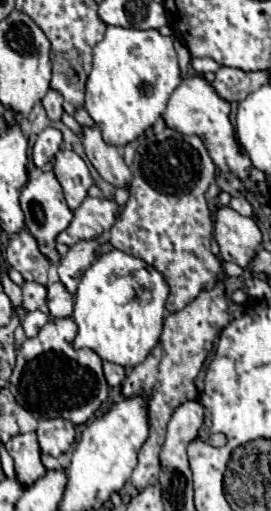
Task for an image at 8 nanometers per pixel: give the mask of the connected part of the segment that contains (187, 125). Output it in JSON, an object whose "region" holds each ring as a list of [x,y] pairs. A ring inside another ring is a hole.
{"region":[[[186,76],[182,80],[182,84],[170,96],[166,112],[164,112],[164,120],[166,120],[168,128],[172,128],[176,132],[200,136],[210,152],[210,158],[222,172],[232,172],[246,186],[252,186],[252,182],[248,180],[248,172],[250,172],[252,164],[250,164],[246,152],[242,150],[240,142],[234,138],[234,126],[230,124],[230,104],[214,92],[214,88],[210,86],[210,82],[206,78]]]}

